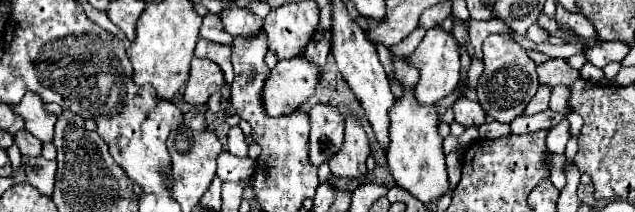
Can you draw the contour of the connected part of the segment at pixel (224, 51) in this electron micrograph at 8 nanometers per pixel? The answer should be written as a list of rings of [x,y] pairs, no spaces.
[[[199,39],[197,47],[195,47],[195,55],[217,63],[223,71],[225,83],[230,85],[233,82],[234,70],[231,65],[231,47],[229,45],[219,45],[219,43],[213,43],[207,39]]]

